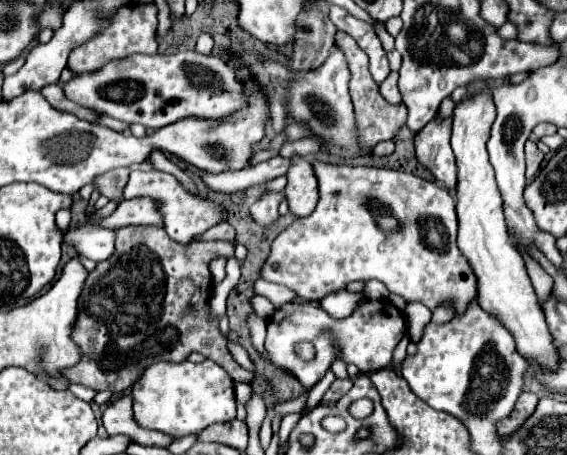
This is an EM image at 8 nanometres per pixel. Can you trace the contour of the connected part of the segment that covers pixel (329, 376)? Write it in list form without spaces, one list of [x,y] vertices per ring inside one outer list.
[[[329,371],[329,373],[325,373],[325,377],[309,391],[309,397],[307,397],[307,403],[305,403],[305,407],[303,407],[303,415],[305,413],[309,413],[311,409],[315,409],[319,403],[321,403],[321,397],[325,395],[325,391],[329,389],[329,385],[331,385],[331,381],[335,379],[335,375]]]

